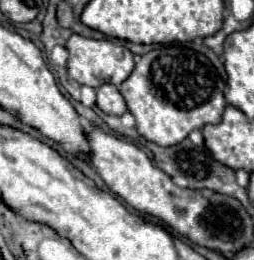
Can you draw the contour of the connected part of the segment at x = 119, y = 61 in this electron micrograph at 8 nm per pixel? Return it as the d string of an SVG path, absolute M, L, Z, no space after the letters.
M71 35L67 41L67 51L69 51L69 77L77 81L79 85L89 85L89 87L99 87L103 83L113 83L119 85L123 83L131 71L133 71L133 53L123 47L120 40L116 38L87 39L81 35Z

